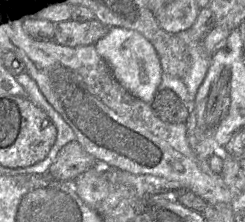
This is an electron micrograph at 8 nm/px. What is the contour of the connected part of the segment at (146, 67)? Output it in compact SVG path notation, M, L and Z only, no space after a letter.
M110 28L95 45L116 80L134 97L151 104L162 81L163 70L154 46L140 33L124 28Z

